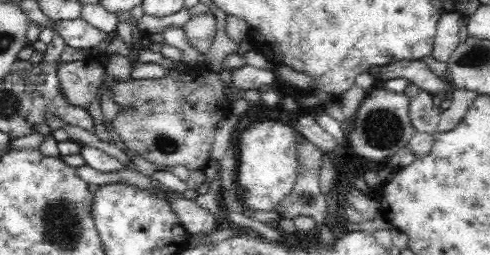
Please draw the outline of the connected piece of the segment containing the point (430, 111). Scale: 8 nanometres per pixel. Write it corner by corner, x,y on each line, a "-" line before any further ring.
419,91
415,98
410,99
407,111
409,111
409,122
413,125
415,132
434,136
437,134
441,111
440,107
433,103
431,93

